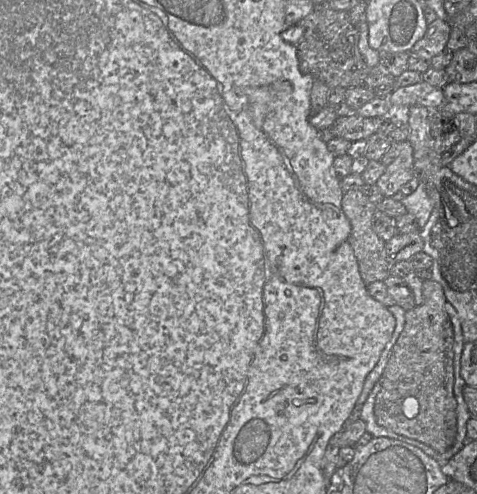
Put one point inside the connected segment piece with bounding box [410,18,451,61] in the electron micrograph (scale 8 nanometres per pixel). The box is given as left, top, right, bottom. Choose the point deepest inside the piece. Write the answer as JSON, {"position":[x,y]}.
{"position":[434,41]}

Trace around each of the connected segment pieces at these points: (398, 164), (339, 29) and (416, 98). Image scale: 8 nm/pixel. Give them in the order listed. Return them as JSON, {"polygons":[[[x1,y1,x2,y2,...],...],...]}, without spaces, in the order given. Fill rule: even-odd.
{"polygons":[[[408,140,398,142,398,155,375,183,384,197,392,197,414,177,413,149]],[[326,2,315,5,312,12,300,22,304,29,302,39,297,47,297,58,301,72,306,76,311,76,314,80,322,81,329,88,348,89,365,84,370,68,359,51,359,26,352,23,349,12,334,10]],[[423,80,410,86,397,87,387,98,392,106,424,106,428,109,439,109,444,102,443,90]]]}

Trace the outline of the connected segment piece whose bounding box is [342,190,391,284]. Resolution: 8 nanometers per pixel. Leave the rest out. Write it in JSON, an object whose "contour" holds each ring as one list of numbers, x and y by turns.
{"contour":[[360,190,346,191,342,197,342,209,350,224,350,246,357,262,360,277,365,284,384,281,390,275,391,264,387,260,385,242,378,237,373,229,376,205]]}

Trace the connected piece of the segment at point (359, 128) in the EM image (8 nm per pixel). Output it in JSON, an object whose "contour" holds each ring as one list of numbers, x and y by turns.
{"contour":[[356,112,346,116,337,117,330,128,333,137,341,137,349,142,368,139,371,135,378,132,381,125,381,118,364,117]]}

